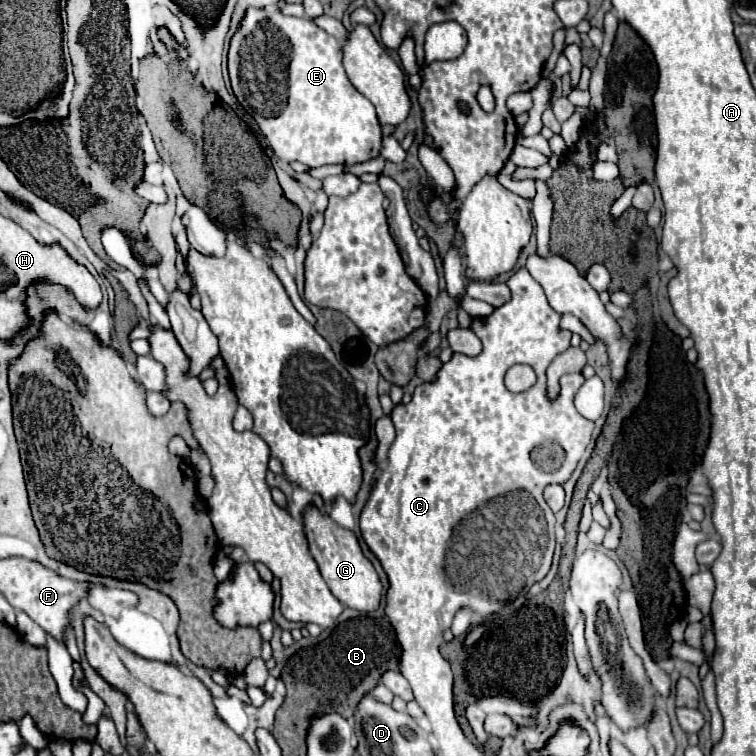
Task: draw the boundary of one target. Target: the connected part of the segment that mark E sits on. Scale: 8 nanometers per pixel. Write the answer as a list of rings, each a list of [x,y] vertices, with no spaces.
[[[249,7],[245,11],[245,17],[239,23],[239,29],[235,31],[235,35],[231,37],[231,45],[229,45],[229,53],[227,53],[227,67],[229,67],[229,79],[231,79],[231,89],[237,97],[237,101],[243,105],[243,109],[257,121],[261,133],[265,135],[265,139],[269,141],[269,147],[273,149],[273,153],[283,159],[283,161],[301,161],[307,167],[321,167],[321,165],[333,165],[333,163],[341,163],[341,165],[355,165],[355,163],[363,163],[369,161],[373,157],[379,155],[381,149],[381,125],[377,121],[375,115],[375,107],[369,99],[365,99],[347,79],[345,69],[341,65],[341,43],[331,37],[329,33],[325,33],[323,29],[319,29],[311,19],[299,19],[299,17],[285,17],[281,11],[265,11],[265,9],[255,9]]]

